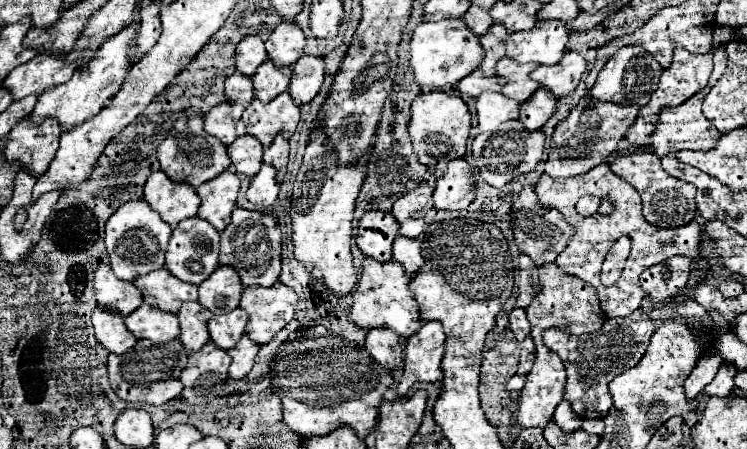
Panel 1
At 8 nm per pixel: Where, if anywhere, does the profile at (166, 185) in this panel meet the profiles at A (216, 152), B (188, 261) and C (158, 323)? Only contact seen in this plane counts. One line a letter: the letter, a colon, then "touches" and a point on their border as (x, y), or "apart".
A: touches (177, 180)
B: touches (183, 219)
C: apart

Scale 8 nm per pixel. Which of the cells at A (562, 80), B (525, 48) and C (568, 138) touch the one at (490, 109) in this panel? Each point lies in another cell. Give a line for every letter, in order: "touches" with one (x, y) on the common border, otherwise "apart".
A: apart
B: apart
C: apart

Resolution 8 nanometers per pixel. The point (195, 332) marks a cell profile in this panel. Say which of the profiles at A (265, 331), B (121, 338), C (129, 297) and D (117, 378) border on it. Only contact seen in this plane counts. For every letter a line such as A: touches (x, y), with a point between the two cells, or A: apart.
A: apart
B: apart
C: apart
D: touches (182, 345)

